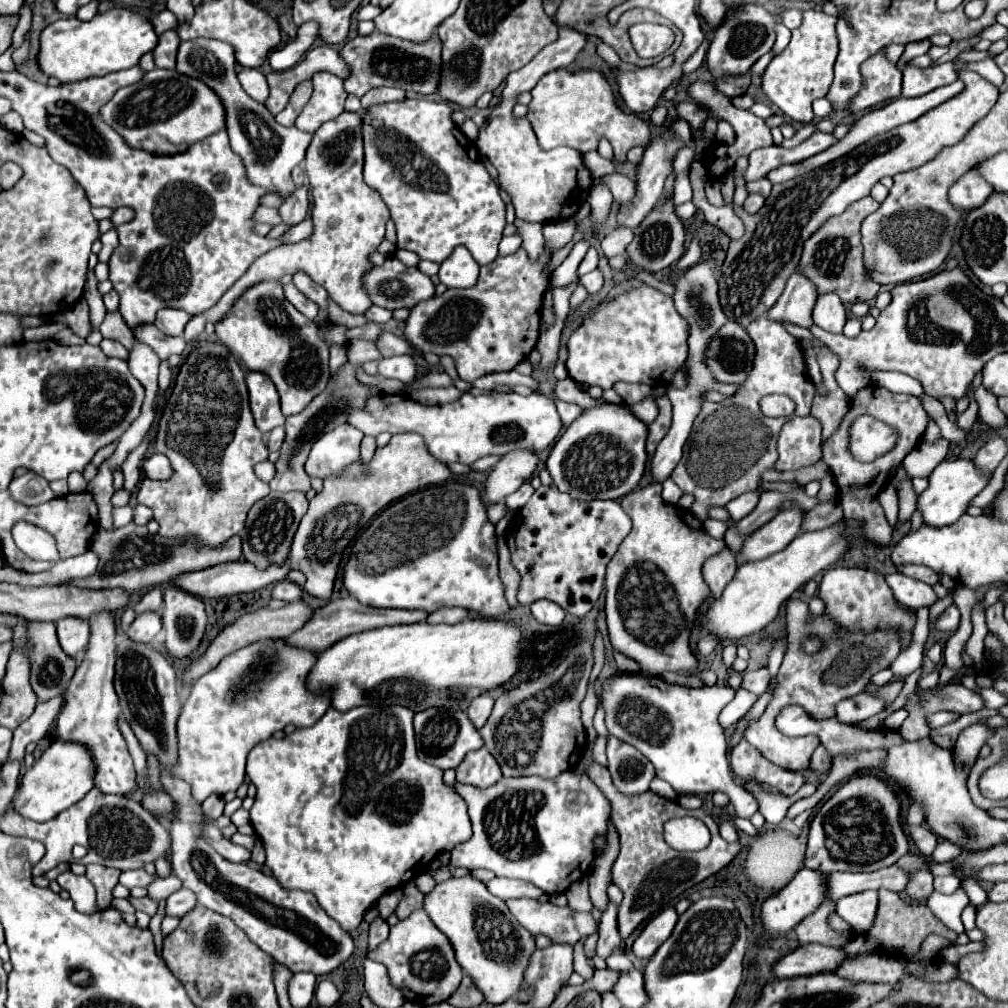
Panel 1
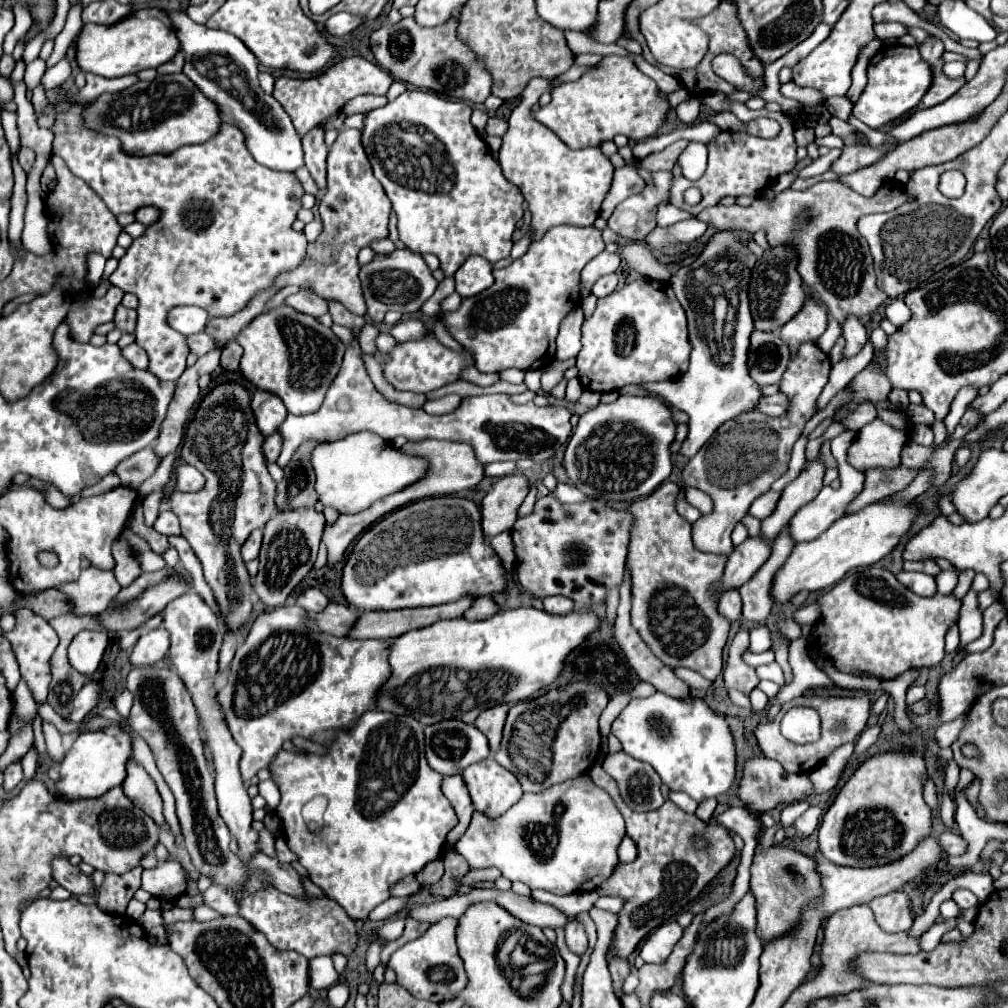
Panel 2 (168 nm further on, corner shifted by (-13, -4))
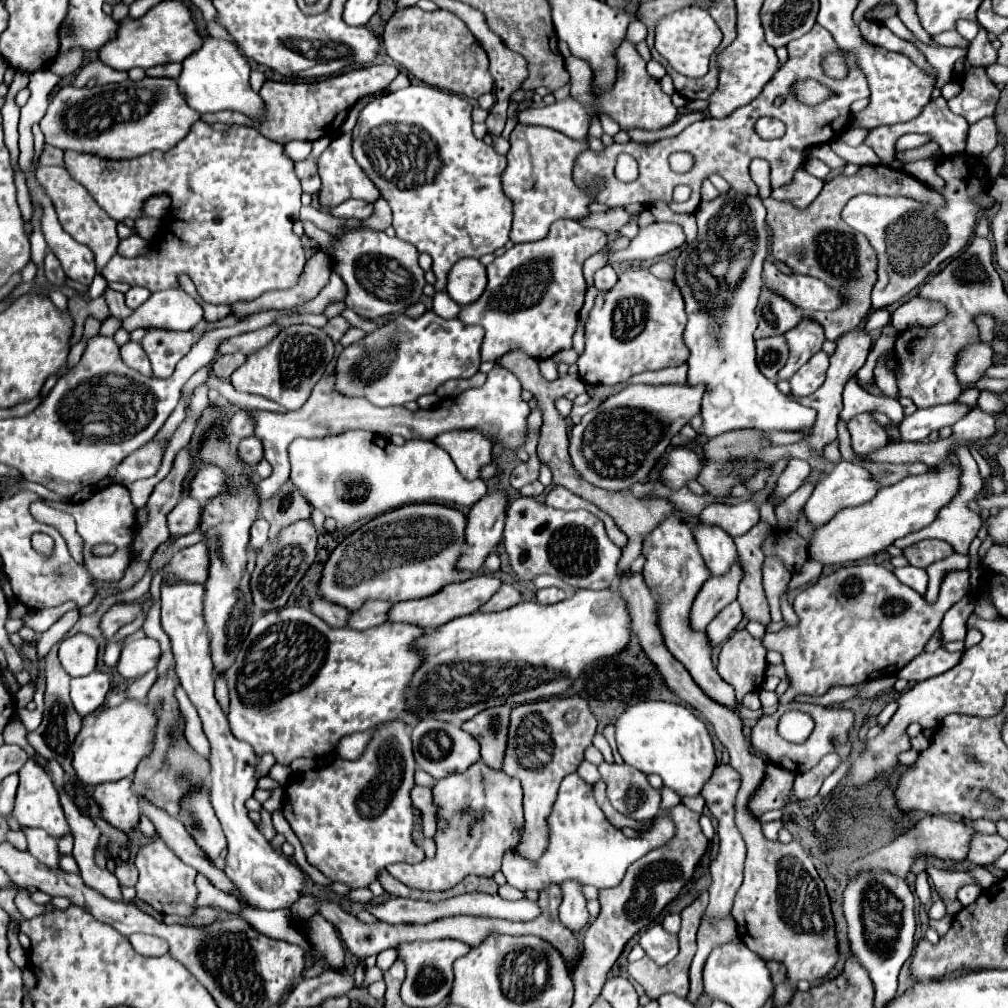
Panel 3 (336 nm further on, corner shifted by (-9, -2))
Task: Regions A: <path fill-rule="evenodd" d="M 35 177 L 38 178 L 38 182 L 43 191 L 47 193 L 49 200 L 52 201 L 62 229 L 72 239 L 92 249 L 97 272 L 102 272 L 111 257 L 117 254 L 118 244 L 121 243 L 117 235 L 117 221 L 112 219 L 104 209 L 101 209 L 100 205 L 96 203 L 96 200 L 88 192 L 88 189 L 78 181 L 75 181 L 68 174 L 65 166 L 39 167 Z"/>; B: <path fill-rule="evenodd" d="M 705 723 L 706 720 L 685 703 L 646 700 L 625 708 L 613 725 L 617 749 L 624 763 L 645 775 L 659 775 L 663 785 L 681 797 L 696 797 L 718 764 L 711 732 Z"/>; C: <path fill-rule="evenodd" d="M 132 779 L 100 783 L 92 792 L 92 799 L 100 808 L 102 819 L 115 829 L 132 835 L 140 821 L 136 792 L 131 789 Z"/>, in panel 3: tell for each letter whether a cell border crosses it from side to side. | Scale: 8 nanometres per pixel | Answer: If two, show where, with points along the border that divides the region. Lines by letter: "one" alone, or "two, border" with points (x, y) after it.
A: one
B: one
C: one

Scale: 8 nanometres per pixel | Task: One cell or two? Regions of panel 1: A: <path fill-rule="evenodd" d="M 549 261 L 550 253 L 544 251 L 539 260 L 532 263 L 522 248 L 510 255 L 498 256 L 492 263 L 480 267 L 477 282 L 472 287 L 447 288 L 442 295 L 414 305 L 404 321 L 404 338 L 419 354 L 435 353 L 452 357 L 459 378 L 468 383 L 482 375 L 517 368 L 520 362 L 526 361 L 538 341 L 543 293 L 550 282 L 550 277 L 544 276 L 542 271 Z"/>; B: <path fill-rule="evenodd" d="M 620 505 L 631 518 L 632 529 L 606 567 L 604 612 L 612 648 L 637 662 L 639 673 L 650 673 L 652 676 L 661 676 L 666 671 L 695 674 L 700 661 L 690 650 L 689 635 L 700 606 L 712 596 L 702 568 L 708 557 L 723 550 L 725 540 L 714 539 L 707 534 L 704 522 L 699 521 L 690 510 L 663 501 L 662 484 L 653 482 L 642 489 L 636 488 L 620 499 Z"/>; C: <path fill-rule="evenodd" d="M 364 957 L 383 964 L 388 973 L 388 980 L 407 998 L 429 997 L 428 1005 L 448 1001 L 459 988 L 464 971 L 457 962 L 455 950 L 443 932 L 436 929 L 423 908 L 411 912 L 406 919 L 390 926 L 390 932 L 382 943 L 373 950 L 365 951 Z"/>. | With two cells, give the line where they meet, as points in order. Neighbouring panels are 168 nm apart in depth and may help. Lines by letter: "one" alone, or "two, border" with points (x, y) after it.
A: one
B: one
C: one

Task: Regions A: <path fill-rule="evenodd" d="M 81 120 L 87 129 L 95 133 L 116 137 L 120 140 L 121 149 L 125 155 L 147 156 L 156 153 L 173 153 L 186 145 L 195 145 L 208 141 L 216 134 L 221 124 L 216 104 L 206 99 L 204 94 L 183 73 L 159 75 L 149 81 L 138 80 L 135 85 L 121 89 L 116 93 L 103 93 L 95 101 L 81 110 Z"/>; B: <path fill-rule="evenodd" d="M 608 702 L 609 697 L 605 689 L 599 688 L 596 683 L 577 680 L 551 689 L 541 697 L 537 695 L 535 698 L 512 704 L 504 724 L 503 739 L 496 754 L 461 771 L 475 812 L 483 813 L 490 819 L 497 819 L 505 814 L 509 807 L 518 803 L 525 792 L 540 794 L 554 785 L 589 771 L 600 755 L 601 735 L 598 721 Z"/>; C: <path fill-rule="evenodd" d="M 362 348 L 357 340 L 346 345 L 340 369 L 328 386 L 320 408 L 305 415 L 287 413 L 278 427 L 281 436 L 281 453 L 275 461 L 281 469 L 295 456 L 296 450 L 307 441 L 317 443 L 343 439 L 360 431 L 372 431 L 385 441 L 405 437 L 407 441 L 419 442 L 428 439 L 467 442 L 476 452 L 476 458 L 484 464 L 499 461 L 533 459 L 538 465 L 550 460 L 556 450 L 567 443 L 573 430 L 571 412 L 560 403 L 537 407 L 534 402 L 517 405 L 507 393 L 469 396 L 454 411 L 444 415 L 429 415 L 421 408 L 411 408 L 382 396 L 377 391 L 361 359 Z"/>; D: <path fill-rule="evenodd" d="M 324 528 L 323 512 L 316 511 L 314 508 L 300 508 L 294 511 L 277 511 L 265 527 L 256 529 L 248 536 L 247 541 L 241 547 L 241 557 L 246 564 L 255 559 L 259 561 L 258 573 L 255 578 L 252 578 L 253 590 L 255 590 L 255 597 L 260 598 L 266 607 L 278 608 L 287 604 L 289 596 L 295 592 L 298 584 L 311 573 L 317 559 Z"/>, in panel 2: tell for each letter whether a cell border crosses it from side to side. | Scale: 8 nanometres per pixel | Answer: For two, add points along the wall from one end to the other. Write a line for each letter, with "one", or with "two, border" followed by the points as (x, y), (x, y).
A: one
B: two, border (493, 755), (492, 757), (498, 763), (515, 776), (524, 792)
C: one
D: two, border (263, 528), (261, 543), (257, 558)

